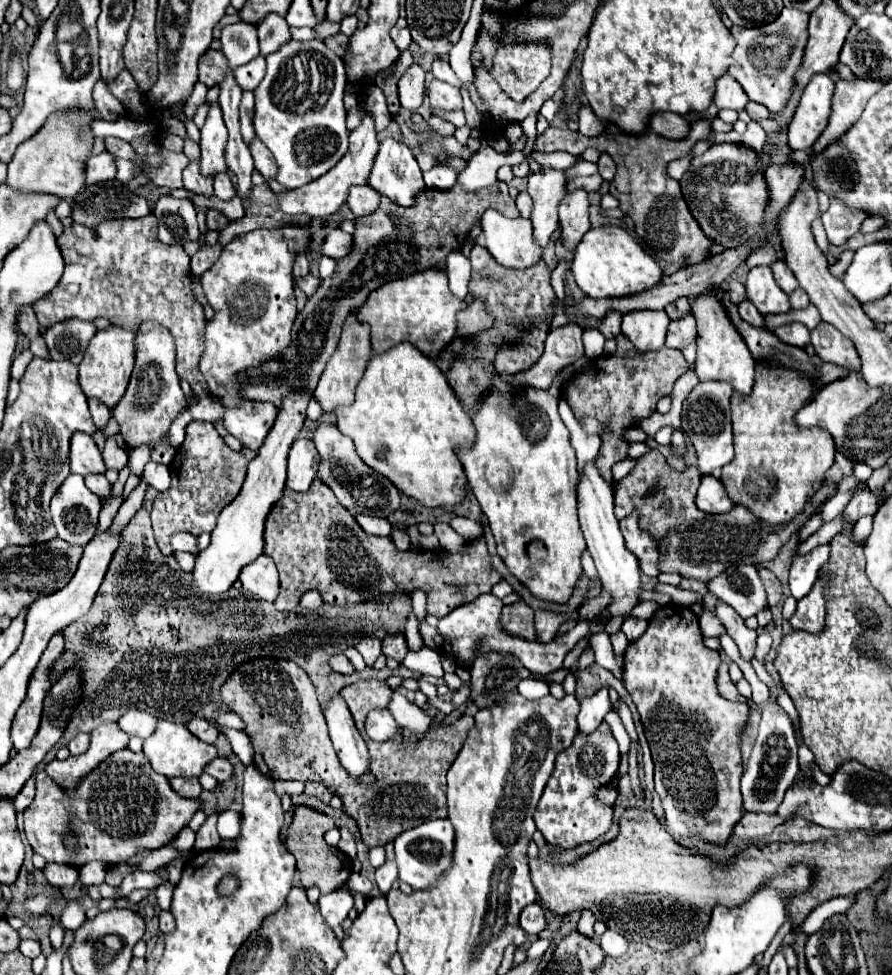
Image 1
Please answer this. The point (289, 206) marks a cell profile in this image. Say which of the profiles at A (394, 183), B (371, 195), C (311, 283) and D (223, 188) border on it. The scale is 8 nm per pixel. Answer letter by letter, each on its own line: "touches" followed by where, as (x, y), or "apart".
A: touches (372, 163)
B: touches (349, 190)
C: apart
D: apart

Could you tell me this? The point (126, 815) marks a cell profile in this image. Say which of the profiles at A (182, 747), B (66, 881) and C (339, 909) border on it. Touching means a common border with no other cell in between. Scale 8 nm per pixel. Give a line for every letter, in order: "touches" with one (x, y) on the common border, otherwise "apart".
A: touches (152, 767)
B: touches (62, 863)
C: apart

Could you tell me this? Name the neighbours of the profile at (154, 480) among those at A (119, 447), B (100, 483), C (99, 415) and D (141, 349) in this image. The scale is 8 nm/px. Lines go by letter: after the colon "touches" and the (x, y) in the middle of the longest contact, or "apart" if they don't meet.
A: apart
B: apart
C: apart
D: touches (158, 462)

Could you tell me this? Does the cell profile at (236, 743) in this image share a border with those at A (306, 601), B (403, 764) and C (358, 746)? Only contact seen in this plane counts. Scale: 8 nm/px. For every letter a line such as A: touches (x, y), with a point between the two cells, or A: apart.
A: apart
B: touches (252, 745)
C: apart

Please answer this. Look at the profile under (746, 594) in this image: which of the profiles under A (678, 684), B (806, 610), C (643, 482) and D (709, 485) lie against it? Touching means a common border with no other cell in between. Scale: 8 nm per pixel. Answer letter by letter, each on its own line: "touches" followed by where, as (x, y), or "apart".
A: apart
B: apart
C: touches (733, 567)
D: apart

